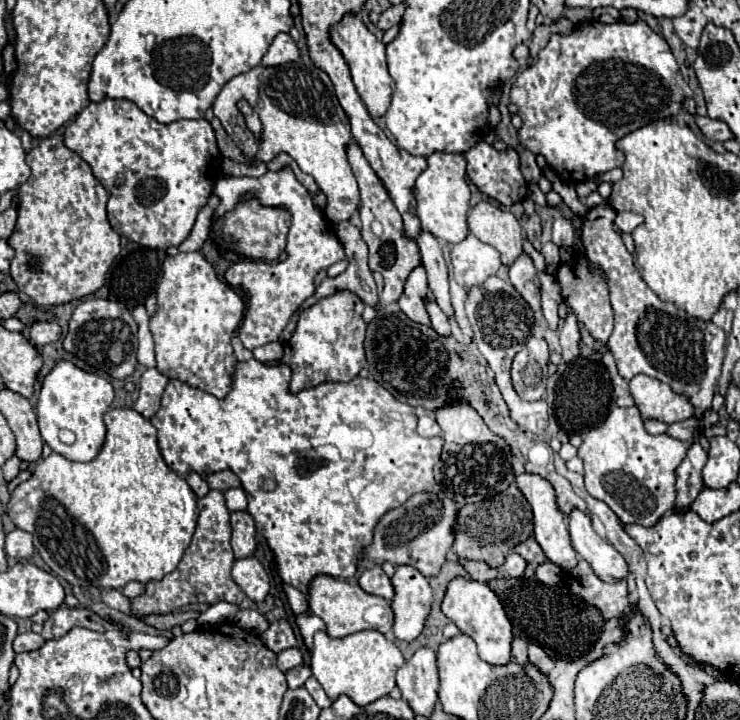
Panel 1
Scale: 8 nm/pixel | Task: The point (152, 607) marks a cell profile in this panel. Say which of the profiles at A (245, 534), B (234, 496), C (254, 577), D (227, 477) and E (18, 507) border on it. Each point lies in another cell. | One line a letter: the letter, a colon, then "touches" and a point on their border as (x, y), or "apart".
A: touches (230, 537)
B: touches (225, 503)
C: touches (235, 582)
D: touches (217, 489)
E: touches (185, 548)

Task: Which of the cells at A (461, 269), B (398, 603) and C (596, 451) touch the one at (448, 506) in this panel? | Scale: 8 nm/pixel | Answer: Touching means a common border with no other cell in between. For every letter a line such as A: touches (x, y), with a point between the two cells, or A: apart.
A: apart
B: touches (413, 567)
C: apart

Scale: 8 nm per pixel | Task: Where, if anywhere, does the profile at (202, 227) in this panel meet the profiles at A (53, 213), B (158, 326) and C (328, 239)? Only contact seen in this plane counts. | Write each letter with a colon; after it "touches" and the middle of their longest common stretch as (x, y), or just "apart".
A: apart
B: touches (189, 251)
C: touches (218, 203)

